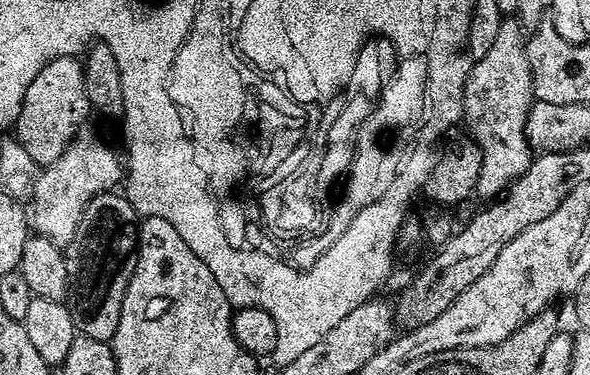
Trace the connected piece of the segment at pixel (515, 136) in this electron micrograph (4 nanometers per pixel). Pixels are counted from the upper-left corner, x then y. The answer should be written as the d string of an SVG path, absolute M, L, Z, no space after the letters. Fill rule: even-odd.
M505 17L502 25L498 25L498 37L494 45L490 45L486 57L473 62L464 82L463 122L473 123L471 134L484 152L475 190L475 194L481 195L484 201L503 196L515 179L526 173L534 158L533 148L528 145L527 133L534 96L530 63L524 52L525 42L526 35L520 20Z

